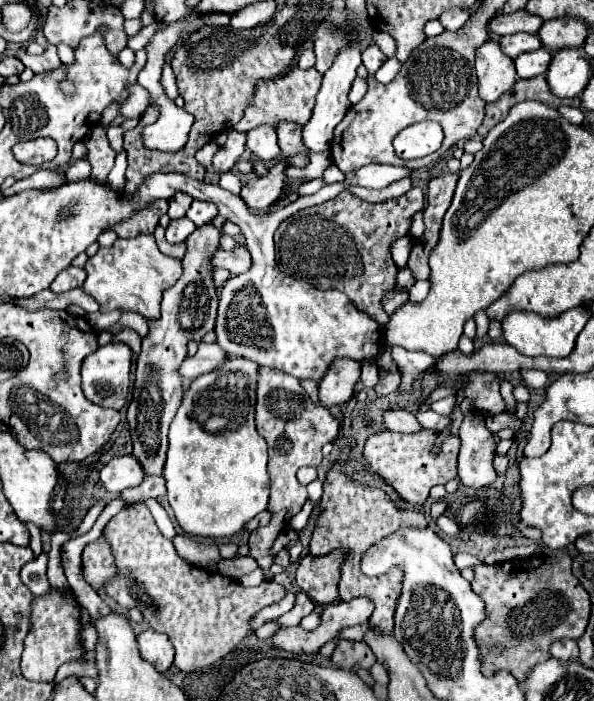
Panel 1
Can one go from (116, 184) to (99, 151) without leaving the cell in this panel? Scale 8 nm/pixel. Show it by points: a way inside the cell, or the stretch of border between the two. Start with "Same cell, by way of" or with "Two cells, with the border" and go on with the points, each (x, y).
Two cells, with the border (106, 183), (108, 175), (112, 172), (114, 161), (118, 153)

